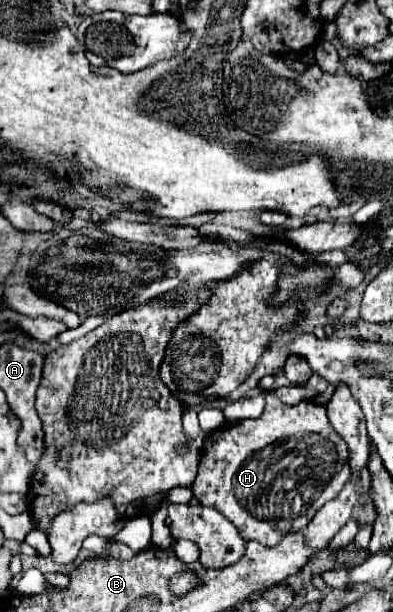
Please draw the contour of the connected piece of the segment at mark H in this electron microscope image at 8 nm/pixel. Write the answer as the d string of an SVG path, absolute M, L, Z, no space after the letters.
M267 396L267 406L261 418L227 422L207 434L201 448L199 472L191 490L203 506L213 506L225 514L245 540L275 546L285 534L301 532L311 522L313 514L341 492L349 482L347 456L345 442L341 442L341 436L329 426L325 406L317 406L311 400L287 406L273 396Z

